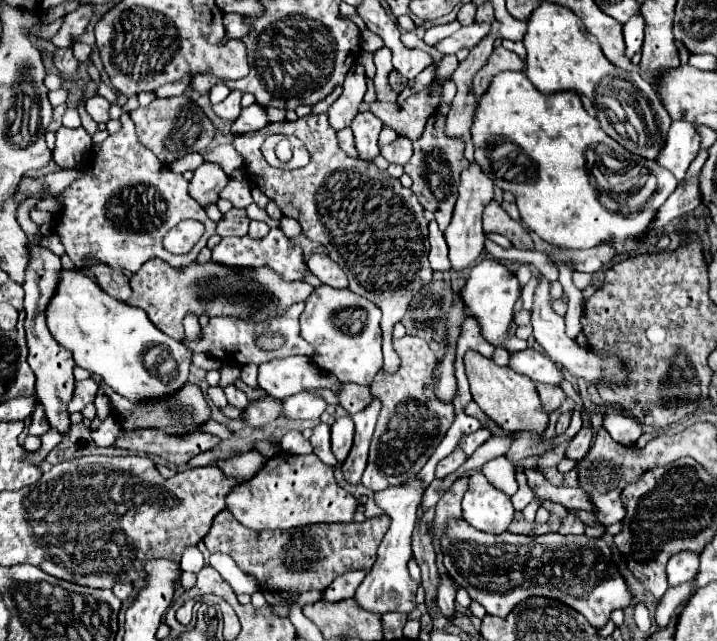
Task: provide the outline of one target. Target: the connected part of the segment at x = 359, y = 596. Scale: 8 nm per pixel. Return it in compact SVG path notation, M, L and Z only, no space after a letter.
M410 477L406 483L400 485L392 485L384 491L376 493L376 503L382 507L382 511L386 515L390 515L392 525L386 533L386 537L382 539L382 545L378 547L378 559L374 563L374 569L370 571L370 575L366 575L366 579L360 583L360 587L356 589L354 601L372 613L388 613L388 611L400 611L400 613L412 613L416 607L414 595L418 585L412 581L412 577L408 575L408 559L412 557L412 547L410 547L410 537L416 525L416 511L418 505L424 497L426 485L420 477Z

